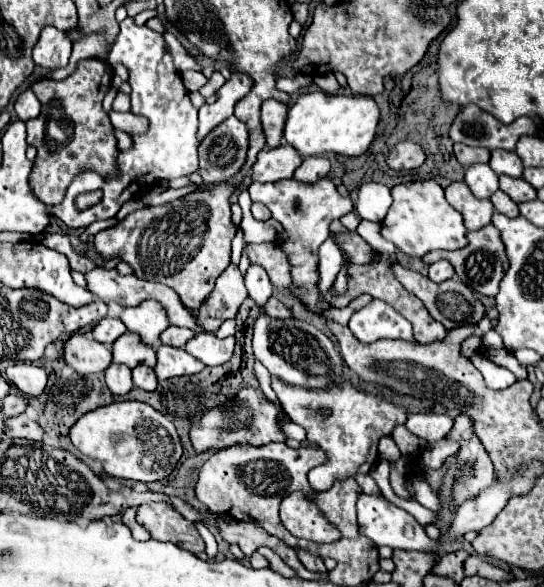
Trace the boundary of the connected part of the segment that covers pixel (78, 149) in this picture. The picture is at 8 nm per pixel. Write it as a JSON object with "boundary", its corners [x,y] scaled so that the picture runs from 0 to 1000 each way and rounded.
{"boundary":[[[182,101],[145,104],[138,121],[116,138],[79,135],[57,145],[57,155],[79,179],[72,199],[46,206],[50,244],[68,250],[57,319],[86,349],[108,346],[123,315],[153,288],[178,288],[178,295],[211,298],[211,267],[219,261],[215,237],[208,230],[208,213],[186,182],[200,148],[204,118]]]}

